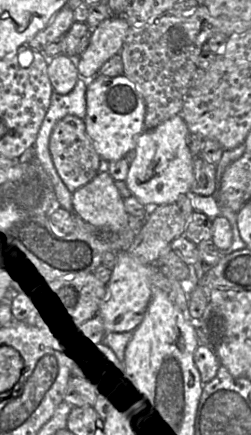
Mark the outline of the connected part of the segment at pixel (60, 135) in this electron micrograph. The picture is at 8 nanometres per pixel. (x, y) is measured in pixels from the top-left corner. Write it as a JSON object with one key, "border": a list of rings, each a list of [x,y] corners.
{"border":[[[66,115],[59,120],[51,133],[49,151],[53,165],[70,192],[89,183],[98,173],[101,157],[96,152],[83,119],[74,115]]]}

